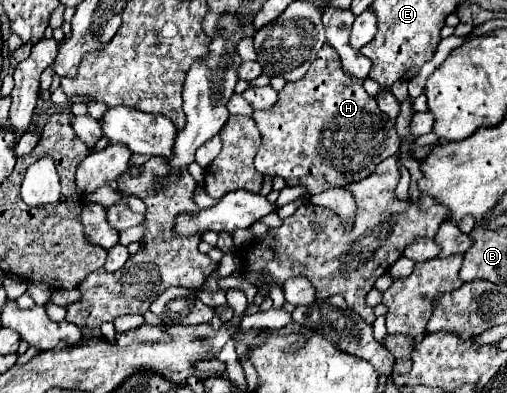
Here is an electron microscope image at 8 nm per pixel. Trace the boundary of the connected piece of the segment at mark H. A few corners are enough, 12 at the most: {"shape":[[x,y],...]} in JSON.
{"shape":[[324,44],[252,114],[256,170],[320,194],[400,148]]}

